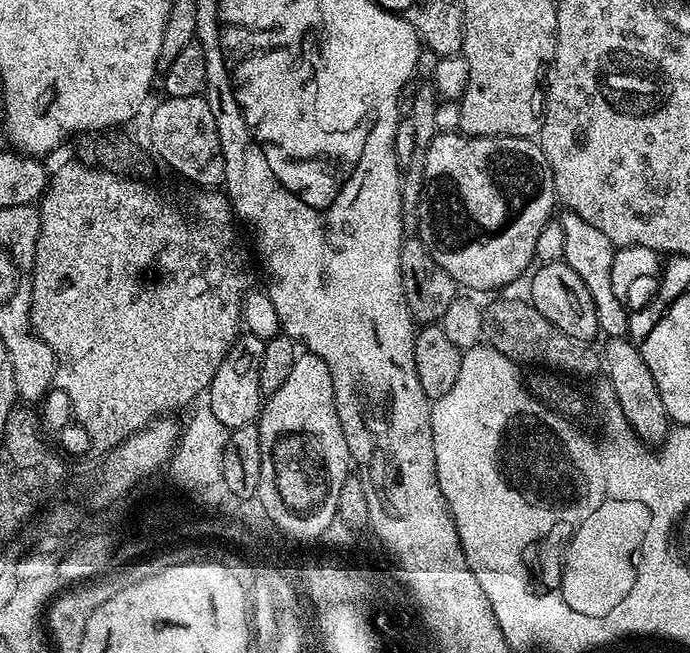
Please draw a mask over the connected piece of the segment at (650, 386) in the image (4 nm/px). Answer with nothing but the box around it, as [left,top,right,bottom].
[602,338,670,446]

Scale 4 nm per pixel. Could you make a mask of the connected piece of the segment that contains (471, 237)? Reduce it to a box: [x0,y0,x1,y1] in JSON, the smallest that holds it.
[418,130,557,292]

